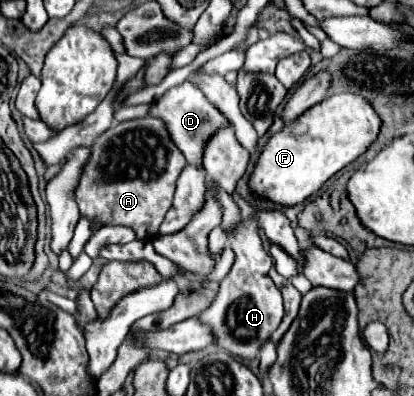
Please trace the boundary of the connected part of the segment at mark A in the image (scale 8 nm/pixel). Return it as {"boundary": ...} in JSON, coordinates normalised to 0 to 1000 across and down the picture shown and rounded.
{"boundary":[[[331,298],[312,308],[292,308],[278,323],[263,323],[249,333],[225,374],[215,409],[200,419],[196,449],[181,470],[181,510],[191,520],[191,535],[200,551],[210,551],[225,566],[239,571],[307,571],[331,591],[331,606],[370,606],[384,586],[384,566],[394,561],[403,530],[413,525],[418,490],[423,490],[423,460],[447,424],[447,399],[437,379],[413,359],[399,313],[384,298]]]}

